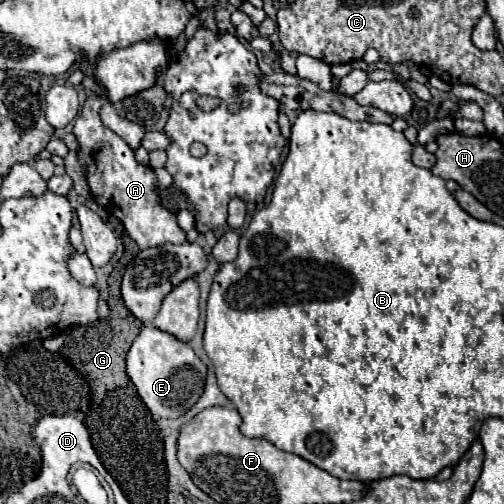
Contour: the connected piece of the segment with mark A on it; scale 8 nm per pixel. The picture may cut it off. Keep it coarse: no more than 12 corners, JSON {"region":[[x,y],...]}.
{"region":[[88,98],[72,130],[94,200],[142,250],[186,234],[154,170]]}

